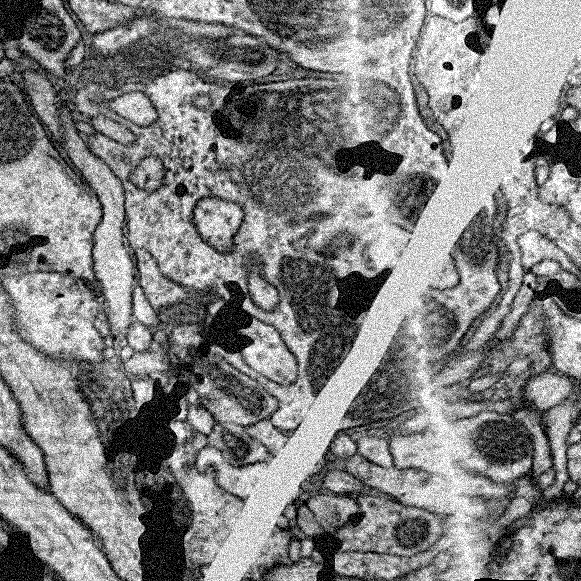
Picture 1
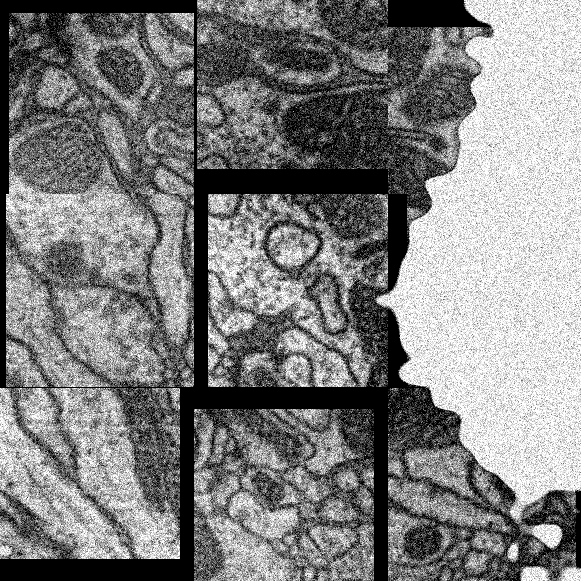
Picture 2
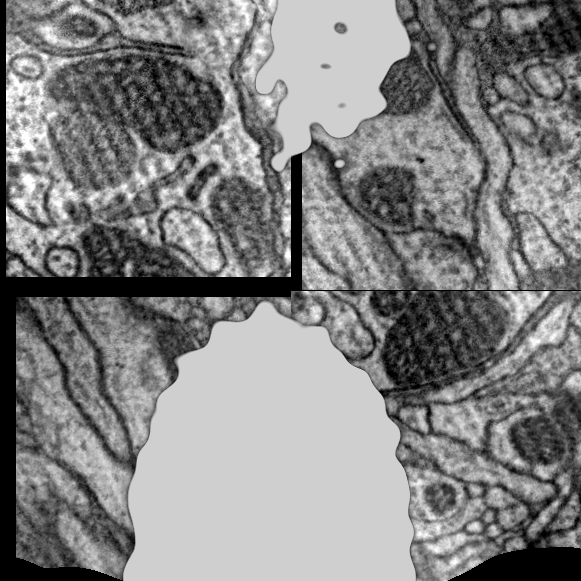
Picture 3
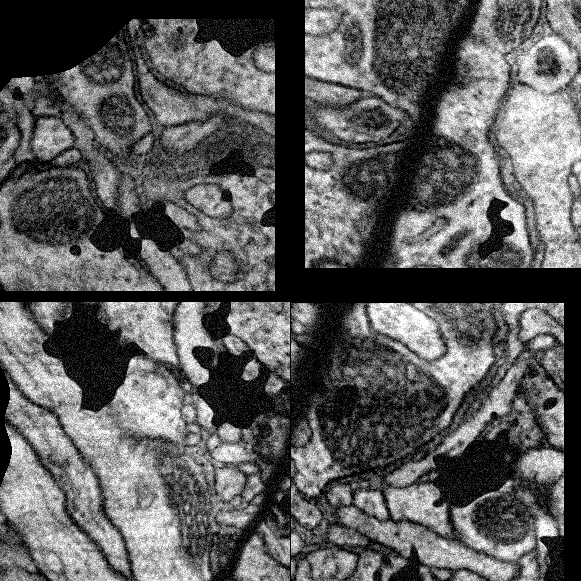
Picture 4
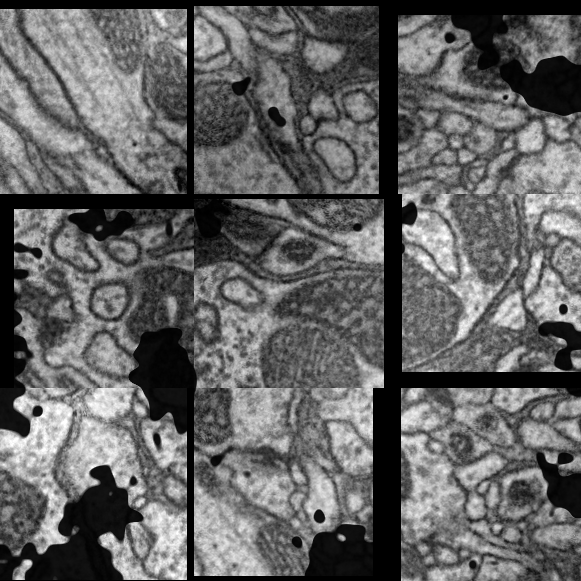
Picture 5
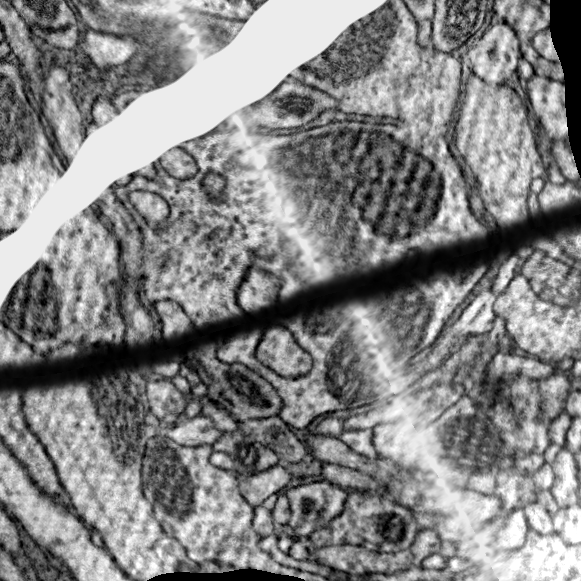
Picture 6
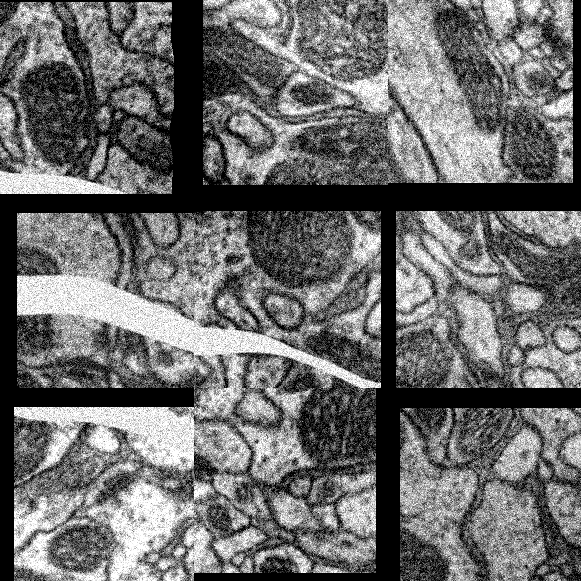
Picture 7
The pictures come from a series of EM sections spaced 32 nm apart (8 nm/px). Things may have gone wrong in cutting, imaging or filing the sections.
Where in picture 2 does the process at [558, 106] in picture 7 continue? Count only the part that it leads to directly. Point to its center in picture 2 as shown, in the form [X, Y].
[199, 481]

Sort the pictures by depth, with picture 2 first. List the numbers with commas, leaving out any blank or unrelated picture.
2, 1, 4, 3, 6, 5, 7

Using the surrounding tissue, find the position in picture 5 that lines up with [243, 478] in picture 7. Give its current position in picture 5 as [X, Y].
[484, 407]

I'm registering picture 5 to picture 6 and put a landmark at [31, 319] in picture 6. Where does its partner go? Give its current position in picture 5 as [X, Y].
[200, 427]

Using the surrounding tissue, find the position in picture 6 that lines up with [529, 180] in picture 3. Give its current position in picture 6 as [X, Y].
[167, 262]

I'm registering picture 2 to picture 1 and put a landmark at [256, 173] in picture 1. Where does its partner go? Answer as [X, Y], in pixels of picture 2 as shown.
[333, 202]

